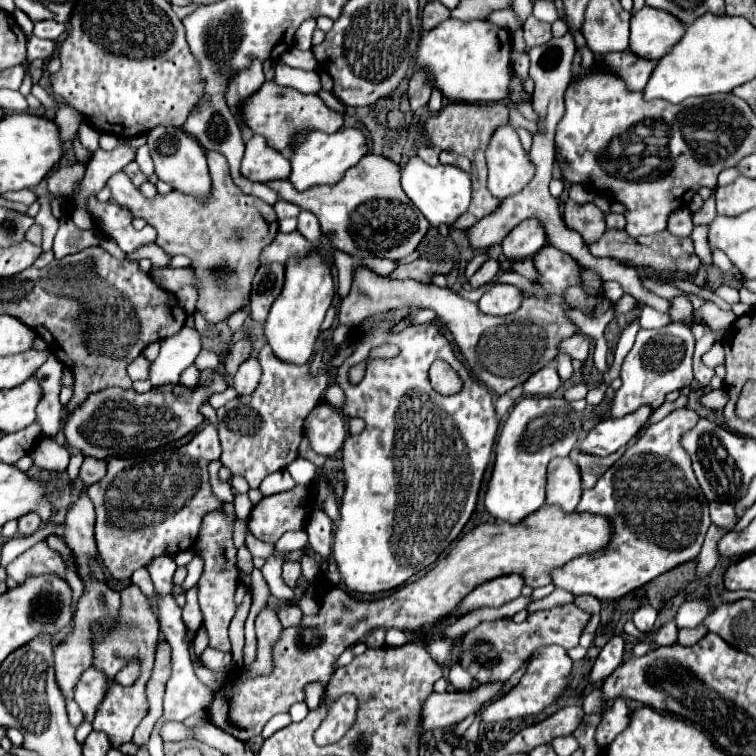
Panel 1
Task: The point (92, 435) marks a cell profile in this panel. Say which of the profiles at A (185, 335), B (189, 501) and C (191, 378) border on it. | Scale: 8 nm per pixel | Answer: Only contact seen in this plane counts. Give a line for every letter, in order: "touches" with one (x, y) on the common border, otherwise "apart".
A: touches (165, 385)
B: touches (130, 456)
C: touches (187, 386)

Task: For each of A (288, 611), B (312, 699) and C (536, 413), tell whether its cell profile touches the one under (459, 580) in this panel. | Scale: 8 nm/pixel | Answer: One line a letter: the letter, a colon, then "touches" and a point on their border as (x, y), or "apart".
A: touches (296, 625)
B: touches (312, 682)
C: touches (521, 520)

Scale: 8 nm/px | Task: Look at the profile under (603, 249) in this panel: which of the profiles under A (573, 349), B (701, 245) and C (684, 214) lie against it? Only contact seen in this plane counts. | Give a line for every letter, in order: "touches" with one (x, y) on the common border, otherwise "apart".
A: apart
B: touches (694, 250)
C: touches (676, 235)

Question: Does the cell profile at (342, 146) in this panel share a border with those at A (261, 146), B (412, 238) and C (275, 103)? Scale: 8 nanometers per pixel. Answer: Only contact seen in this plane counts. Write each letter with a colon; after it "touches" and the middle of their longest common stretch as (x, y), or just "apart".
A: touches (289, 166)
B: touches (325, 183)
C: touches (325, 131)

